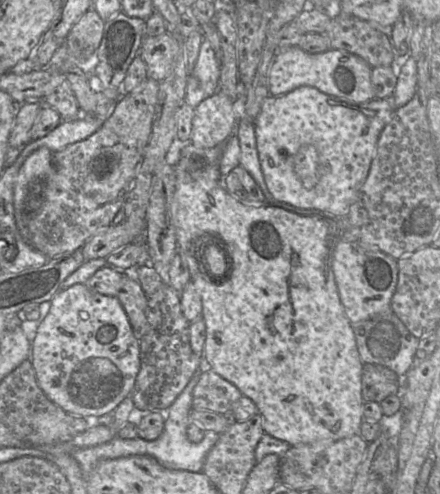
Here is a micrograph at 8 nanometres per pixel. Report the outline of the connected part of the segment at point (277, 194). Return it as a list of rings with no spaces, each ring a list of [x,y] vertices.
[[[301,86],[280,96],[268,96],[253,124],[261,168],[272,196],[302,211],[318,212],[334,218],[346,216],[359,197],[380,133],[395,109],[393,95],[355,103],[327,95],[310,86]]]

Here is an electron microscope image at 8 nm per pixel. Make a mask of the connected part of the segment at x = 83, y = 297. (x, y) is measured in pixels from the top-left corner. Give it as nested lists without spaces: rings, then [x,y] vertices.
[[[86,283],[74,284],[66,290],[60,290],[51,300],[50,311],[41,322],[36,337],[31,344],[30,361],[35,370],[38,385],[50,401],[75,416],[99,417],[113,412],[126,397],[131,395],[140,369],[140,342],[134,336],[128,316],[117,296],[107,296],[95,292],[91,290]]]

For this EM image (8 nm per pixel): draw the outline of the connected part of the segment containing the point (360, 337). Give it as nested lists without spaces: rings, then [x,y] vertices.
[[[391,309],[371,319],[352,324],[352,329],[357,350],[364,364],[380,364],[393,370],[398,376],[404,377],[415,363],[415,353],[420,339],[410,333]]]

